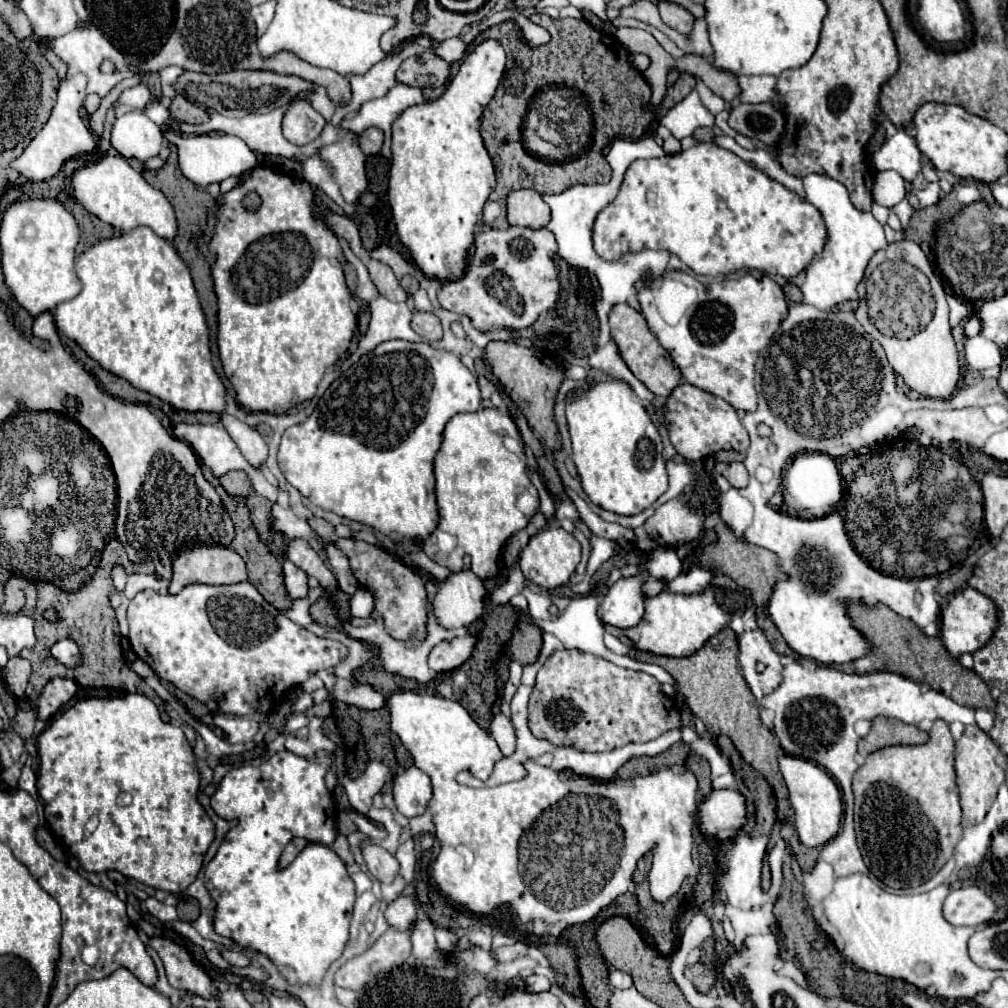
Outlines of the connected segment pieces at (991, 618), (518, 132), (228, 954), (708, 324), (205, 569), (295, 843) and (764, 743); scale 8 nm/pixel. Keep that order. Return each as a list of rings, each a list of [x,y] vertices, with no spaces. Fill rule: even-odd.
[[[966,587],[960,593],[956,593],[948,601],[946,609],[942,611],[940,637],[942,637],[942,643],[952,657],[958,657],[962,653],[974,653],[980,647],[984,647],[988,643],[988,639],[992,637],[994,629],[996,629],[996,607],[994,607],[994,603],[972,587]]]
[[[552,19],[552,41],[536,49],[530,49],[518,37],[518,31],[510,21],[486,29],[474,39],[472,45],[480,45],[486,39],[498,39],[508,53],[506,75],[502,77],[496,97],[492,99],[482,117],[482,139],[494,161],[498,179],[498,185],[490,193],[490,199],[498,201],[502,207],[502,215],[492,223],[492,227],[506,229],[506,195],[514,189],[530,187],[538,193],[562,193],[564,189],[578,183],[608,183],[612,169],[600,149],[618,135],[642,137],[654,117],[654,111],[646,111],[646,105],[650,101],[650,85],[644,75],[632,67],[628,57],[618,59],[618,55],[614,55],[614,51],[602,43],[600,33],[584,19]],[[564,83],[568,87],[580,89],[588,97],[596,121],[594,137],[598,137],[598,141],[594,141],[594,147],[584,157],[566,165],[554,165],[544,163],[538,157],[534,159],[532,155],[526,155],[528,151],[522,145],[522,121],[526,113],[526,103],[536,89],[544,85]]]
[[[222,949],[222,957],[224,957],[230,965],[234,965],[234,967],[246,967],[246,965],[250,965],[250,961],[248,961],[242,953],[238,953],[238,951]]]
[[[678,271],[666,273],[664,277],[666,277],[666,285],[682,287],[682,289],[678,289],[676,295],[672,293],[668,297],[670,305],[674,301],[678,307],[664,305],[662,277],[648,281],[646,287],[638,293],[642,313],[652,329],[652,333],[656,333],[660,345],[664,345],[664,349],[668,349],[668,353],[672,355],[674,363],[680,367],[680,371],[688,383],[692,383],[694,387],[708,391],[716,397],[722,397],[726,403],[730,403],[738,411],[754,411],[758,405],[756,389],[754,389],[756,359],[758,359],[760,351],[768,345],[772,335],[778,331],[782,319],[788,313],[788,305],[786,305],[780,285],[766,275],[762,275],[760,279],[754,275],[742,275],[738,279],[726,279],[722,283],[710,283],[710,285],[704,285],[704,283],[696,281],[694,277],[690,277],[686,273],[678,273]]]
[[[200,545],[176,557],[174,575],[168,591],[176,595],[186,585],[194,583],[232,585],[242,581],[248,581],[246,565],[236,551],[222,545]]]
[[[294,838],[284,849],[280,859],[278,866],[280,869],[286,868],[304,849],[307,845],[308,841],[304,838]]]
[[[724,627],[718,635],[708,639],[702,649],[698,649],[688,657],[662,657],[630,649],[630,657],[646,663],[656,663],[674,677],[676,691],[680,691],[682,701],[692,709],[692,713],[706,725],[710,733],[726,733],[734,741],[742,759],[750,763],[756,771],[760,771],[764,779],[772,785],[778,799],[778,819],[788,821],[792,817],[792,807],[788,801],[788,789],[778,769],[778,753],[782,753],[782,749],[776,737],[772,735],[770,739],[770,731],[764,729],[764,725],[760,723],[756,697],[752,697],[752,691],[748,689],[748,683],[744,681],[738,669],[736,655],[738,655],[738,643],[730,627]]]

